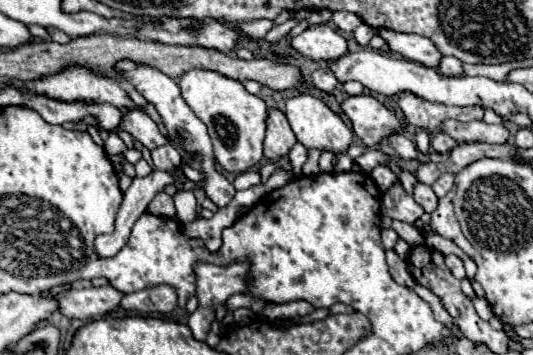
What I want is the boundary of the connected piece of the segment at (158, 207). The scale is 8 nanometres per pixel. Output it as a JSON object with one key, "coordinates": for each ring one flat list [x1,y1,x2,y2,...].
{"coordinates":[[159,192,159,196,155,196,147,208,147,212,155,214,155,216,175,216,175,206,173,206,173,198,165,192]]}

